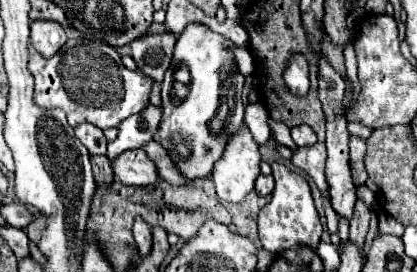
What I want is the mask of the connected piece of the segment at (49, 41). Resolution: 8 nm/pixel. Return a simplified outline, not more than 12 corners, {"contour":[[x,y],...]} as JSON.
{"contour":[[31,22],[31,46],[55,56],[67,42],[61,24]]}

